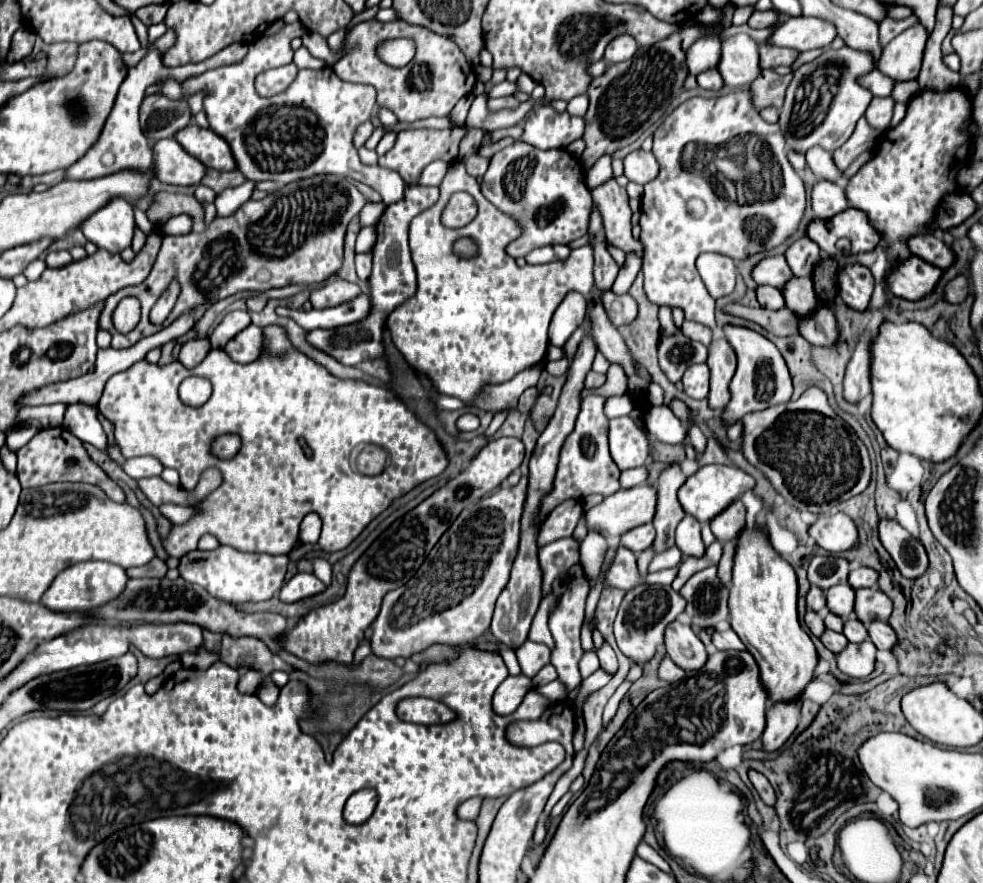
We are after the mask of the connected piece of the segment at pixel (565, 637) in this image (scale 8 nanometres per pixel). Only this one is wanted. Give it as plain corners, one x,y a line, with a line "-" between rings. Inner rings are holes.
572,580
568,590
562,594
562,600
558,604
558,608
550,614
550,632
554,638
554,650
552,650
552,664
558,670
558,680
564,684
566,692
570,694
574,688
580,686
582,678
578,672
578,660
582,658
584,650
580,648
580,628
582,628
582,620
584,620
584,604
586,604
586,596
588,596
588,580

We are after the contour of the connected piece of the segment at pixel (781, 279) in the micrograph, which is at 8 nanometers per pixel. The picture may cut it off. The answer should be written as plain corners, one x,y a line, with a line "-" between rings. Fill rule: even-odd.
782,254
766,256
752,268
752,280
756,284
768,284
774,288
782,288
784,282
790,278
792,278
792,272

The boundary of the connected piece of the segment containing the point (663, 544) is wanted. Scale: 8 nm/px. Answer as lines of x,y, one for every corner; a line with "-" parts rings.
678,462
668,464
658,478
658,506
654,516
654,528
656,528
656,540
654,550
660,554
666,548
674,544
674,530
682,516
682,506
678,504
678,488
686,482
686,476
682,474
682,468

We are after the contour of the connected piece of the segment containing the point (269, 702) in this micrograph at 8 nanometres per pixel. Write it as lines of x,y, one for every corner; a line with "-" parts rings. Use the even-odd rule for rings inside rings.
266,676
264,678
268,684
266,684
266,688
260,688
260,692
258,692
258,698
266,704
266,706
274,706
276,704
276,700
278,700
278,694
280,694
280,688
276,688
274,684
272,684
272,680
270,680
270,676

